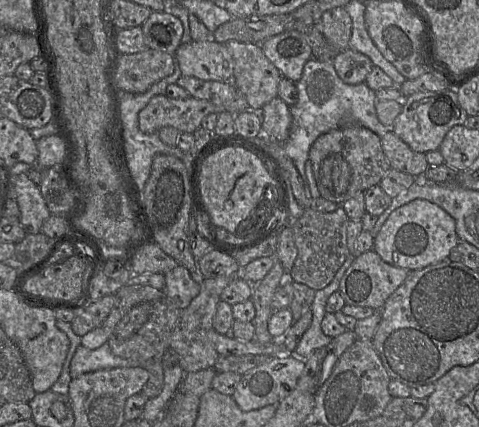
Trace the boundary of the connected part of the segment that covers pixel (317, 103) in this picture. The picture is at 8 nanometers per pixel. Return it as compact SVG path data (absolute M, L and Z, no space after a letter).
M310 59L303 68L302 77L294 82L298 91L298 101L290 106L292 124L288 139L282 144L287 156L293 160L297 169L307 179L314 199L320 194L318 181L313 175L308 160L309 151L315 140L322 134L334 129L348 126L362 126L382 137L389 130L378 119L375 109L376 94L365 83L350 85L345 83L336 73L332 61Z

